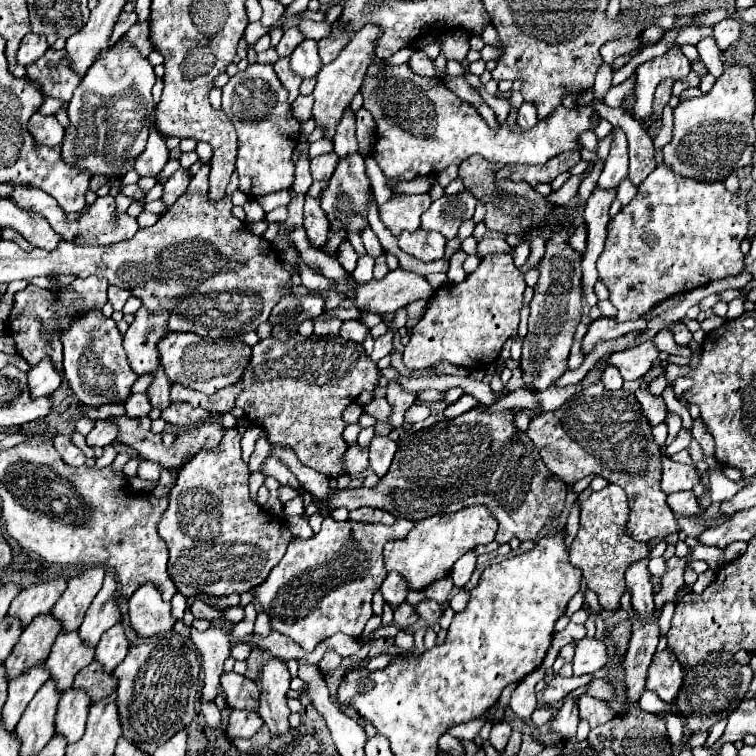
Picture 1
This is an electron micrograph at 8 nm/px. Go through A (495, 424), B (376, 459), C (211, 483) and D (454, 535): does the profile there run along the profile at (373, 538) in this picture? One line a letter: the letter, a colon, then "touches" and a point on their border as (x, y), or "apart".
A: touches (406, 518)
B: apart
C: touches (275, 565)
D: touches (392, 540)

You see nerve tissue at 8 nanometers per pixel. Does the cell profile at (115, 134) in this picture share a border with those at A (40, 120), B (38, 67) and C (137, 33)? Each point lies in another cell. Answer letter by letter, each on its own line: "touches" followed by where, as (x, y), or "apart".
A: touches (63, 136)
B: touches (75, 88)
C: touches (136, 48)

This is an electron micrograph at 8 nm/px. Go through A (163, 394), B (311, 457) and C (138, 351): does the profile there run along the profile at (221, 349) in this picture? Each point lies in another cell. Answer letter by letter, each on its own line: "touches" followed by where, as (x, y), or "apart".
A: touches (166, 374)
B: touches (247, 363)
C: touches (158, 347)

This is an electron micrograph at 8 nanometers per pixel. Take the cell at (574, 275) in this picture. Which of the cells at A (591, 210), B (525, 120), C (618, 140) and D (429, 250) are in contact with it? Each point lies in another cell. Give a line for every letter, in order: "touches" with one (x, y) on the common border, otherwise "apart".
A: touches (582, 277)
B: apart
C: apart
D: apart

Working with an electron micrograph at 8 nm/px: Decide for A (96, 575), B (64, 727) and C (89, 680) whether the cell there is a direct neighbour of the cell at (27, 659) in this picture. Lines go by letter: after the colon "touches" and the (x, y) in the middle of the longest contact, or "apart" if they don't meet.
A: touches (58, 619)
B: apart
C: apart

